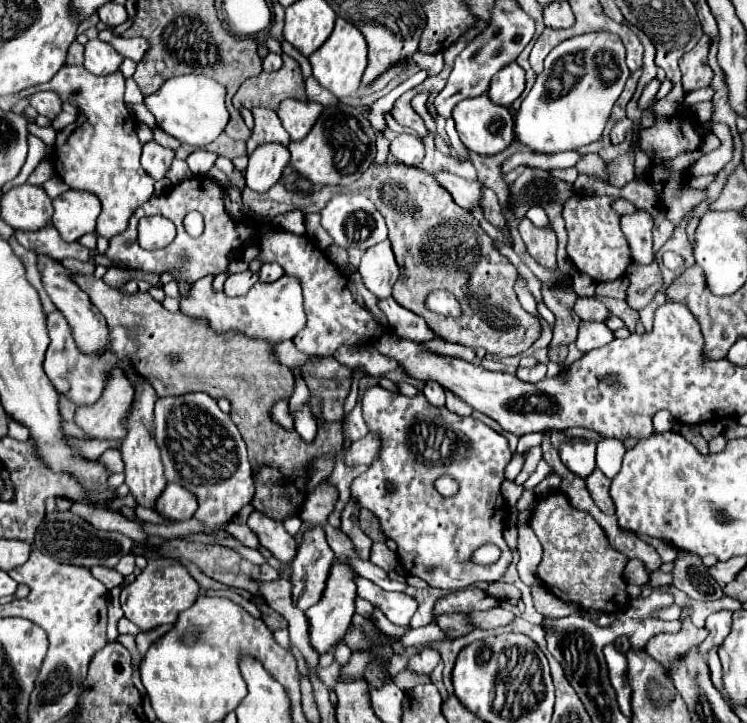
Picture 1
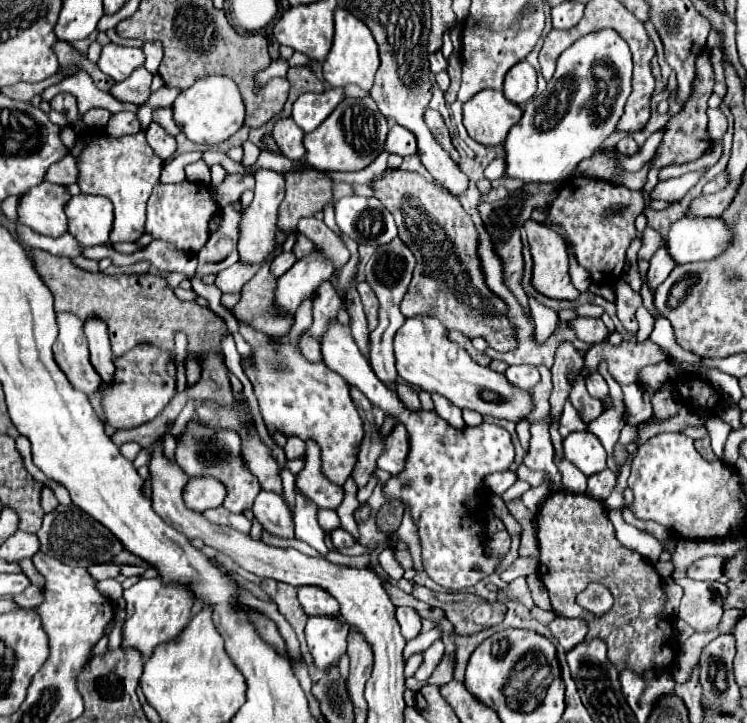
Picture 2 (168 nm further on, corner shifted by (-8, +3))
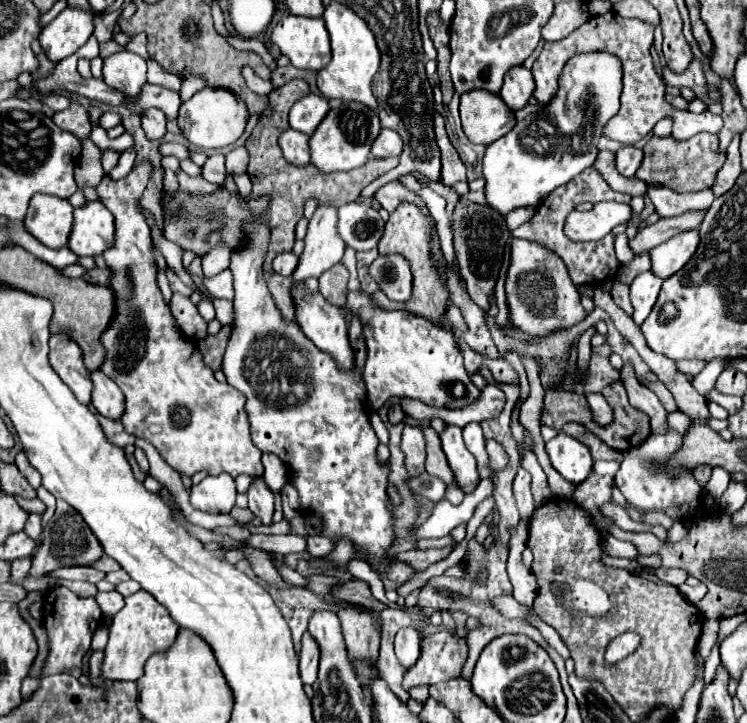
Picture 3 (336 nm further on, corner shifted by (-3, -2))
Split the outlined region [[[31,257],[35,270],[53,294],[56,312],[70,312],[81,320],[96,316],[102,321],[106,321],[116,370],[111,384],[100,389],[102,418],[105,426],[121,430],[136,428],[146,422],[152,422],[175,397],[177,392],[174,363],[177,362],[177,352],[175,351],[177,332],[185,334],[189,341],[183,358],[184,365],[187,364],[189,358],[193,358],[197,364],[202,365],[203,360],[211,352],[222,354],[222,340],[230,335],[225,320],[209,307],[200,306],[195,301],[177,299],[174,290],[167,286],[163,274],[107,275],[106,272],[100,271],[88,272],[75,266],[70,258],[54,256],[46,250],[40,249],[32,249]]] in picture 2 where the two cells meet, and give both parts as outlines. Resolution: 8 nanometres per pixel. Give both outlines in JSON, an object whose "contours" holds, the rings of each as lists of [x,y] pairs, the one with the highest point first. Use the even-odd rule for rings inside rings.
{"contours":[[[[32,249],[31,257],[35,270],[53,294],[56,312],[70,312],[81,320],[96,316],[106,321],[114,357],[122,356],[141,344],[150,344],[167,352],[175,363],[177,332],[185,334],[189,341],[183,358],[184,365],[189,358],[202,365],[211,352],[222,354],[222,340],[230,335],[225,320],[209,307],[200,306],[195,301],[177,299],[174,290],[167,286],[163,274],[107,275],[100,271],[88,272],[75,266],[70,258],[54,256],[40,249]]],[[[141,344],[114,357],[115,373],[111,384],[100,389],[102,418],[105,426],[116,430],[136,428],[152,422],[175,397],[176,366],[169,354],[150,344]]]]}

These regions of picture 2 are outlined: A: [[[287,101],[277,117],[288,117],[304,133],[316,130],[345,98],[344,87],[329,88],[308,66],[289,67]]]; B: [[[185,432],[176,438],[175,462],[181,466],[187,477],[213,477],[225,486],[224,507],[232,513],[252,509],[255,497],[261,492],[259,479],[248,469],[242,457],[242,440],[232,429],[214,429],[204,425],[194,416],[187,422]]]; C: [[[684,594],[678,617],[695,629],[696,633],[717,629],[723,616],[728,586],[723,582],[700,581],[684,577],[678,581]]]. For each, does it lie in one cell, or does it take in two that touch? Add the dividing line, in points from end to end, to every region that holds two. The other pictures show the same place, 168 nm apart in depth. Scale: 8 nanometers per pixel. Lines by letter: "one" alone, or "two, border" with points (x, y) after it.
A: two, border (327, 88), (321, 92), (306, 91), (302, 93), (291, 104), (289, 115)
B: one
C: one

